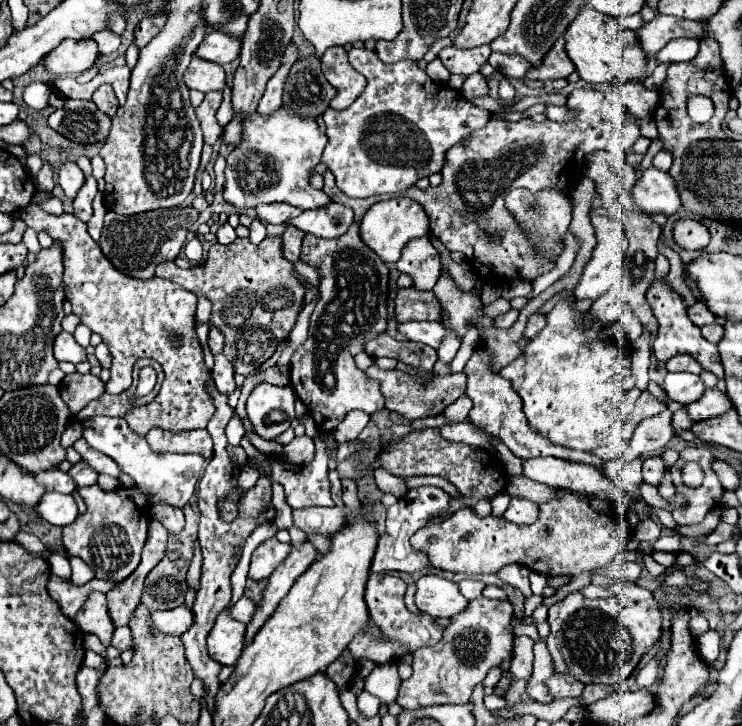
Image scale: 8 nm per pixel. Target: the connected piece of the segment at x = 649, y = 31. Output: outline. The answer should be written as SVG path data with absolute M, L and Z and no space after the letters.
M657 14L651 22L647 22L643 28L637 30L639 46L647 56L657 54L673 38L697 38L697 40L701 40L703 28L699 28L699 22L695 22L695 20Z

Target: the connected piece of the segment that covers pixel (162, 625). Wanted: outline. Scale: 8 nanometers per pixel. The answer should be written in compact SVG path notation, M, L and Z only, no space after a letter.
M179 606L175 610L155 610L151 612L151 624L159 632L181 636L191 626L191 610L185 606Z

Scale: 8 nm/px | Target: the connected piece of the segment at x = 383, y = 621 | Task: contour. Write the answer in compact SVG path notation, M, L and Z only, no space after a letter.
M373 572L369 576L367 590L365 590L365 602L367 602L367 608L371 614L371 622L383 630L387 640L379 642L379 640L373 640L371 636L367 636L367 633L360 632L360 635L357 634L348 645L349 651L356 660L368 659L375 664L395 662L403 650L413 652L421 646L431 646L443 636L443 628L439 628L431 616L427 616L427 614L415 616L405 608L405 602L403 602L405 590L407 590L407 584L397 576L389 576L383 572L381 574Z

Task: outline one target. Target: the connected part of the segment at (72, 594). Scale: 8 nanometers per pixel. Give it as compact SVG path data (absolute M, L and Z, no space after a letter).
M53 574L51 580L49 580L47 590L49 590L51 598L59 604L61 612L67 618L73 618L73 614L81 608L81 604L87 600L87 596L91 592L95 592L95 590L109 592L113 586L115 586L113 580L99 580L99 578L93 578L91 582L87 582L83 586L77 586L71 580L65 580L65 578Z

